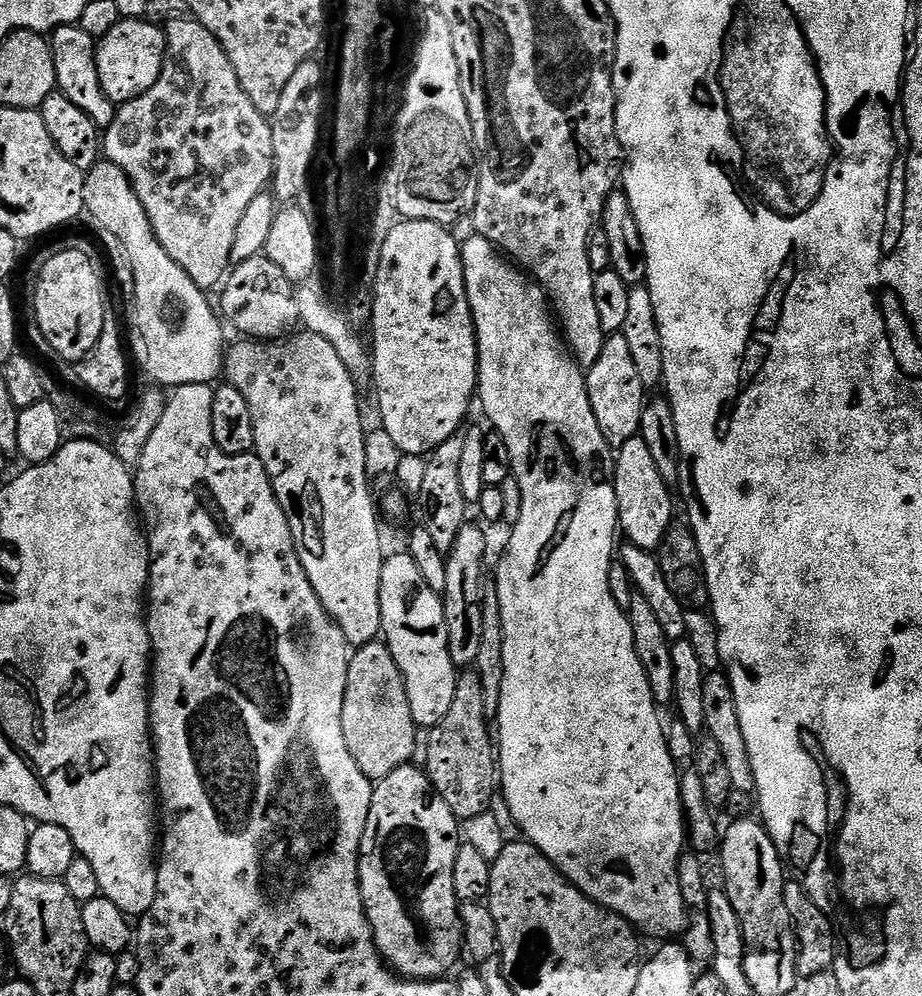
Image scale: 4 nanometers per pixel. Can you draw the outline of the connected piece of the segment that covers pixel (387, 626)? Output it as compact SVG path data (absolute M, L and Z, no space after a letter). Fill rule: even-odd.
M400 550L397 556L389 555L382 566L380 626L383 643L388 645L390 654L394 654L394 662L398 662L398 670L404 679L410 714L421 729L430 730L435 724L442 722L442 718L446 718L446 710L450 710L450 702L454 702L458 670L450 658L450 646L446 642L446 618L441 593L426 586L422 570L418 570L414 558L410 558L407 551Z

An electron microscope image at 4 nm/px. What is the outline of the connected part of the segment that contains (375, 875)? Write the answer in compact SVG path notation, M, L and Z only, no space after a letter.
M411 763L403 764L398 770L394 770L394 774L386 774L386 778L375 781L372 790L372 801L370 802L370 814L366 818L366 830L362 834L362 842L360 843L360 893L364 899L364 909L366 910L368 921L372 927L372 937L376 943L376 949L380 951L381 957L387 961L392 971L410 980L438 980L447 977L449 975L448 971L450 971L455 964L458 964L460 960L460 904L454 894L454 858L458 858L458 850L462 843L462 824L461 821L456 819L456 815L450 810L450 806L446 806L446 802L442 802L442 798L436 793L432 783L428 781L427 771L420 766L417 766L417 768L412 767L413 765Z

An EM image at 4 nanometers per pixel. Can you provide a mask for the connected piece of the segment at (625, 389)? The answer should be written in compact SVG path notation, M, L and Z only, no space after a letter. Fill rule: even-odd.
M612 334L605 339L602 354L598 354L598 362L594 362L594 366L587 369L586 379L590 406L594 410L594 418L598 418L598 426L602 426L606 442L619 446L634 438L640 431L646 389L642 378L638 378L638 370L634 367L634 354L630 354L630 346L624 335Z

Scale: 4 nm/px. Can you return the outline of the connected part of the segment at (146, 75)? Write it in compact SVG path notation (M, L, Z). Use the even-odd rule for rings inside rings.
M151 19L122 20L110 34L106 34L96 45L96 61L98 62L98 78L102 82L102 90L106 90L106 98L110 98L117 106L128 104L134 98L146 94L154 82L158 82L158 74L162 74L166 32L163 27L151 24Z

